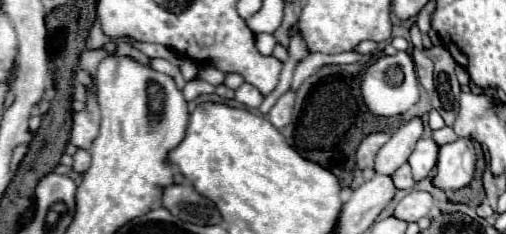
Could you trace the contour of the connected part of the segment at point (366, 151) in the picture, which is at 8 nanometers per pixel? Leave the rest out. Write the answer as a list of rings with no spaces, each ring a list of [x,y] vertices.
[[[388,132],[368,134],[368,136],[360,142],[360,146],[358,146],[358,150],[356,150],[356,166],[358,166],[360,170],[372,168],[372,166],[374,166],[374,156],[376,156],[376,152],[378,152],[388,140],[390,140],[390,134],[388,134]]]

